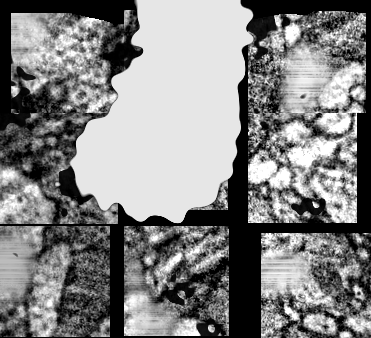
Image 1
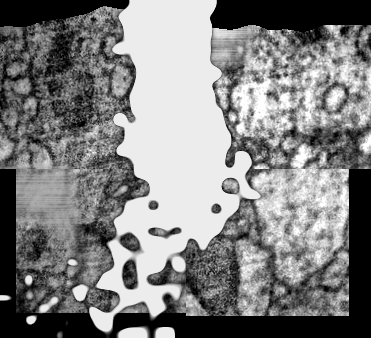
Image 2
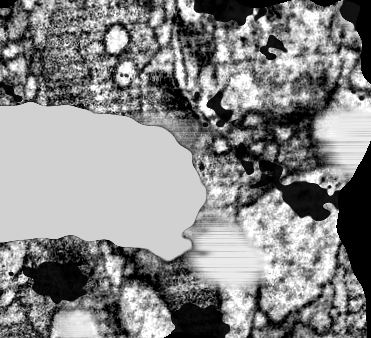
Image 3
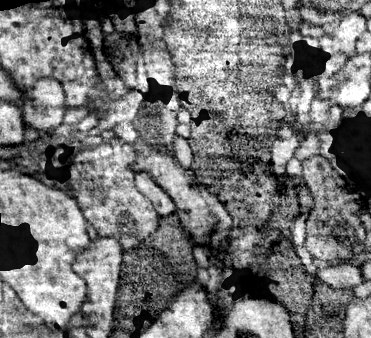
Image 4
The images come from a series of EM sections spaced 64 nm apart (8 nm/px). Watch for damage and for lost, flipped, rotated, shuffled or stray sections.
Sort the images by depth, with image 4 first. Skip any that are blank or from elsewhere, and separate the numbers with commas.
4, 1, 3, 2

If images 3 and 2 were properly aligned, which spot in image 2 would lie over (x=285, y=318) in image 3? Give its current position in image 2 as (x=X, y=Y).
(x=305, y=286)

